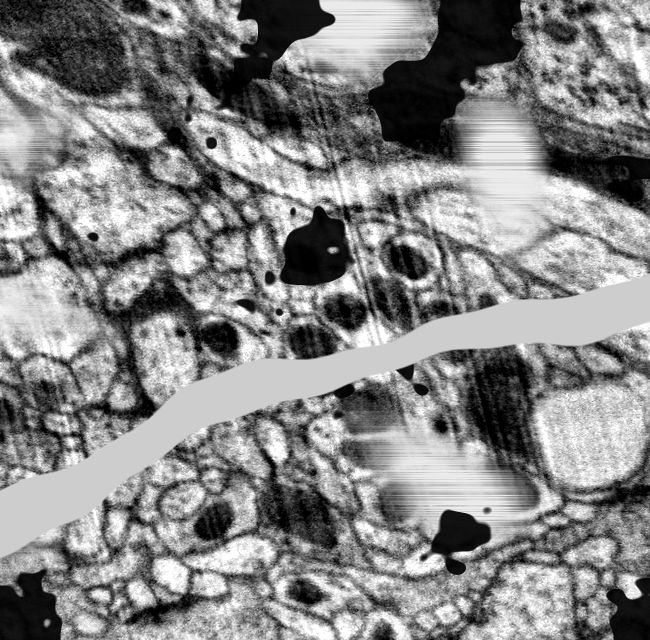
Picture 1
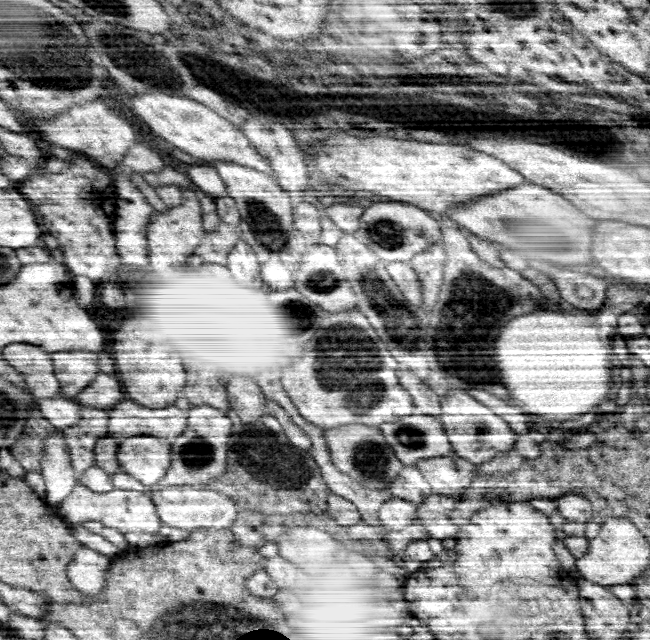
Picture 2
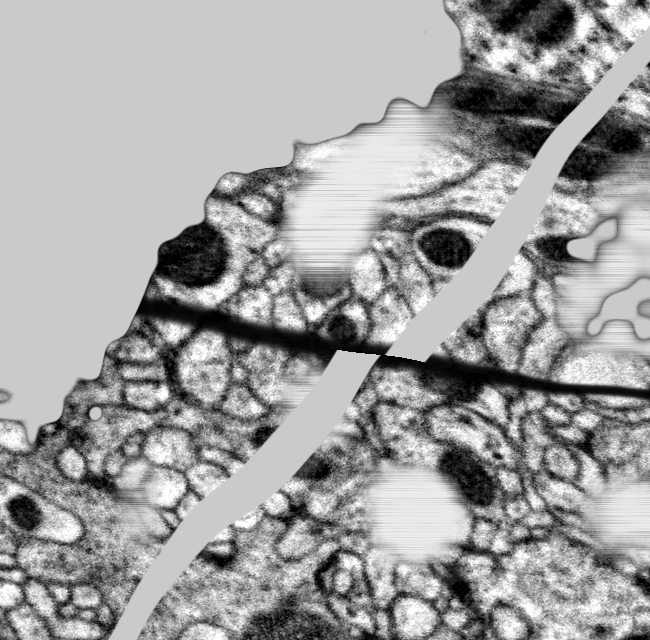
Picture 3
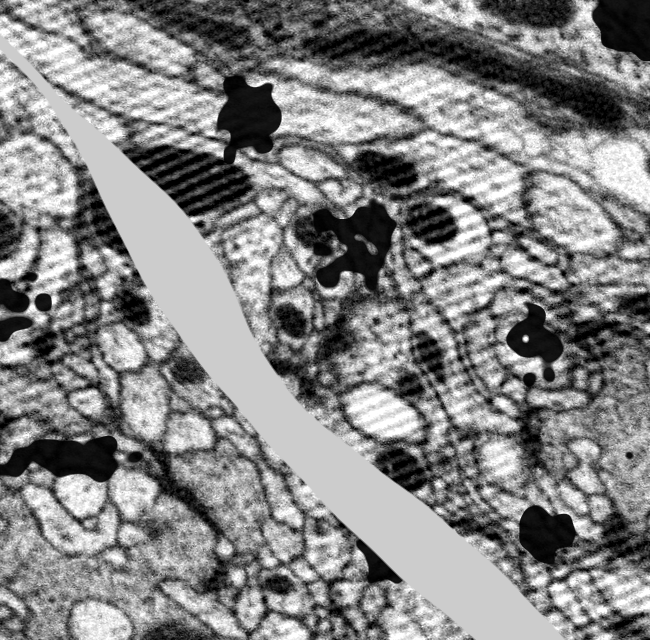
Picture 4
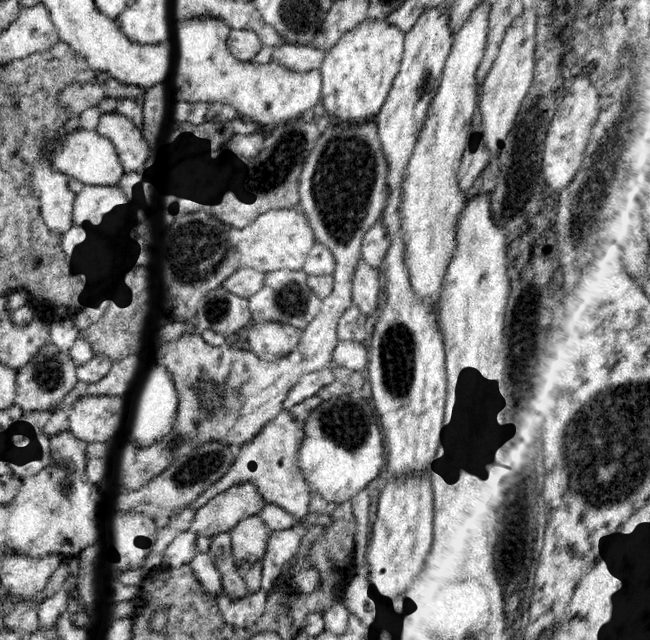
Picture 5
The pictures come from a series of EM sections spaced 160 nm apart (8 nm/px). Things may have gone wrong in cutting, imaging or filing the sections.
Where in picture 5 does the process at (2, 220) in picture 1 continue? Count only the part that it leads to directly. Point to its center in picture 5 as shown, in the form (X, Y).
(356, 76)

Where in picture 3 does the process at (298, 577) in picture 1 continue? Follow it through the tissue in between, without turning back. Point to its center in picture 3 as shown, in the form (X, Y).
(382, 562)

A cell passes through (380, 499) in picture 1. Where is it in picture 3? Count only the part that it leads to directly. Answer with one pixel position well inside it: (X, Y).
(441, 469)

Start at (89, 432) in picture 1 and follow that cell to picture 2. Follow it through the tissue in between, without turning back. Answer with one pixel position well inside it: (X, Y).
(94, 424)

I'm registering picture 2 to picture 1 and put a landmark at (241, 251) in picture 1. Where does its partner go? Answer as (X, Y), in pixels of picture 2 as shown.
(221, 235)

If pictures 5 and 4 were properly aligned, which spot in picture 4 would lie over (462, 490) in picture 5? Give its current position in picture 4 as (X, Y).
(509, 134)

